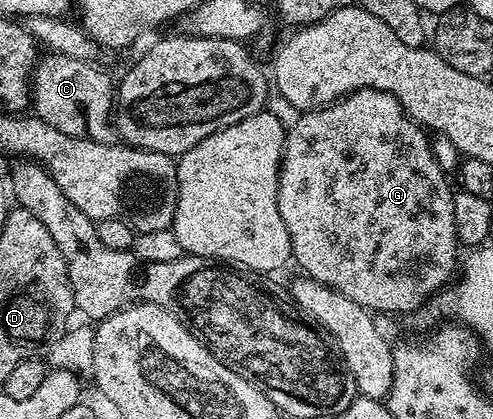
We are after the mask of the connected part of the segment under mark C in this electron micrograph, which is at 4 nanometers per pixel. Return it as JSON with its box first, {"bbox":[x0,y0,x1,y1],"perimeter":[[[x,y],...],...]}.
{"bbox":[31,54,115,143],"perimeter":[[[45,54],[38,59],[31,77],[31,108],[37,119],[55,126],[63,134],[110,143],[115,136],[111,105],[115,100],[115,80],[96,63],[79,58]]]}

